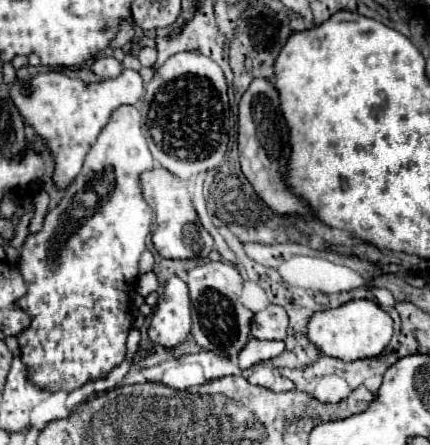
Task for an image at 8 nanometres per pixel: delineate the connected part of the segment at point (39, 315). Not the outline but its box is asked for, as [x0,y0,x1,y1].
[16,105,154,391]

